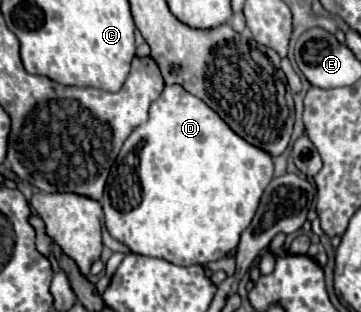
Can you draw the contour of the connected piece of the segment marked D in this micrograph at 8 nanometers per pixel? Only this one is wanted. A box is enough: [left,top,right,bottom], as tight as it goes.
[101,85,273,267]

